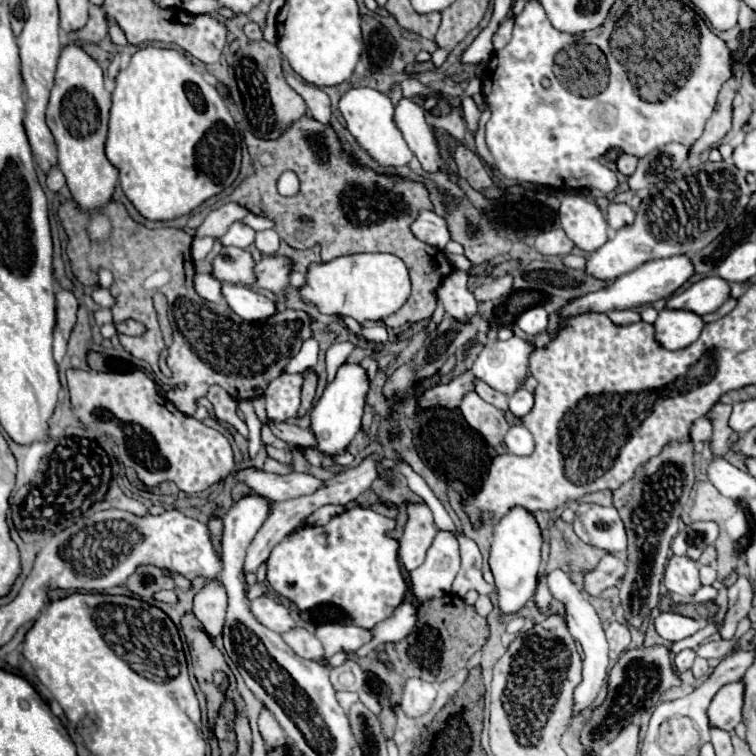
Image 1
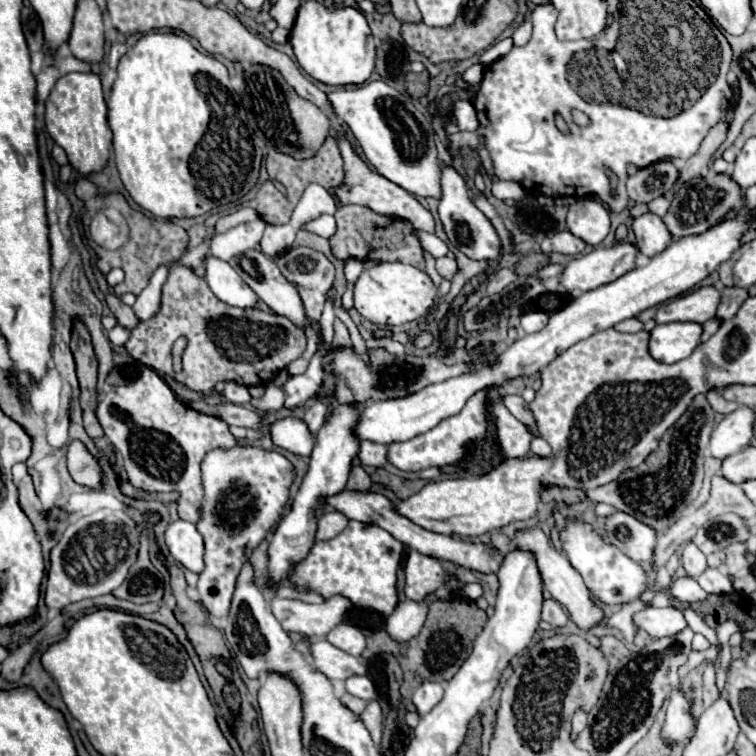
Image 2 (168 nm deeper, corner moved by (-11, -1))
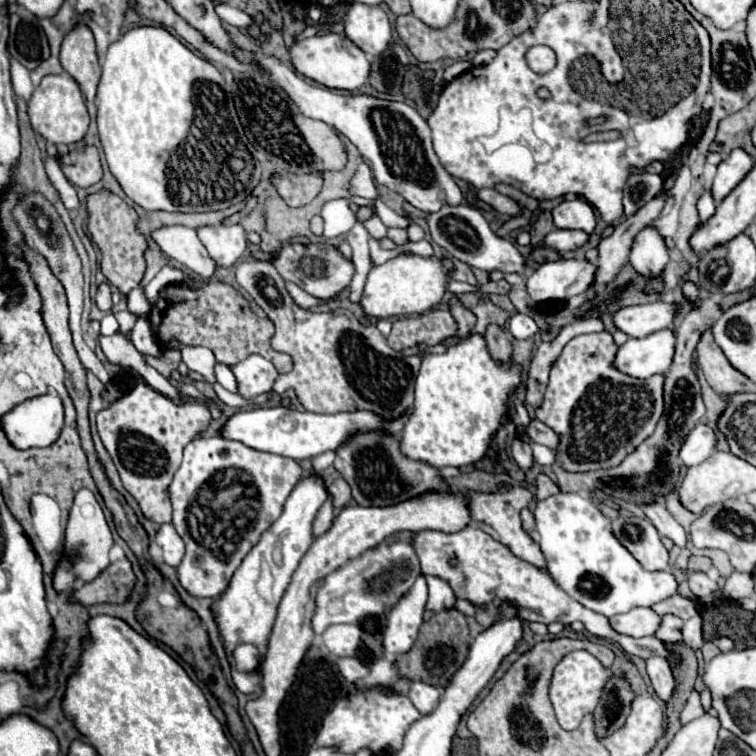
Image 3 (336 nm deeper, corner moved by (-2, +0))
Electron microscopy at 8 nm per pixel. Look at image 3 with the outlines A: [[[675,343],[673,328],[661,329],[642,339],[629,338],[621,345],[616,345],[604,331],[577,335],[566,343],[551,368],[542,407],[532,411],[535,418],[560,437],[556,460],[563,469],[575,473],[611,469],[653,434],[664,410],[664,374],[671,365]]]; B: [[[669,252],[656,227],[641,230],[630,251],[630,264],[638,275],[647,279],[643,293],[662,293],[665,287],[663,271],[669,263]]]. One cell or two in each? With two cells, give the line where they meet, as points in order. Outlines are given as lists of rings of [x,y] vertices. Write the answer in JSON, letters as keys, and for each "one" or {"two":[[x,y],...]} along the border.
{"A":{"two":[[618,345],[615,349],[611,365],[620,372],[640,379],[655,374],[663,374]]},"B":"one"}

